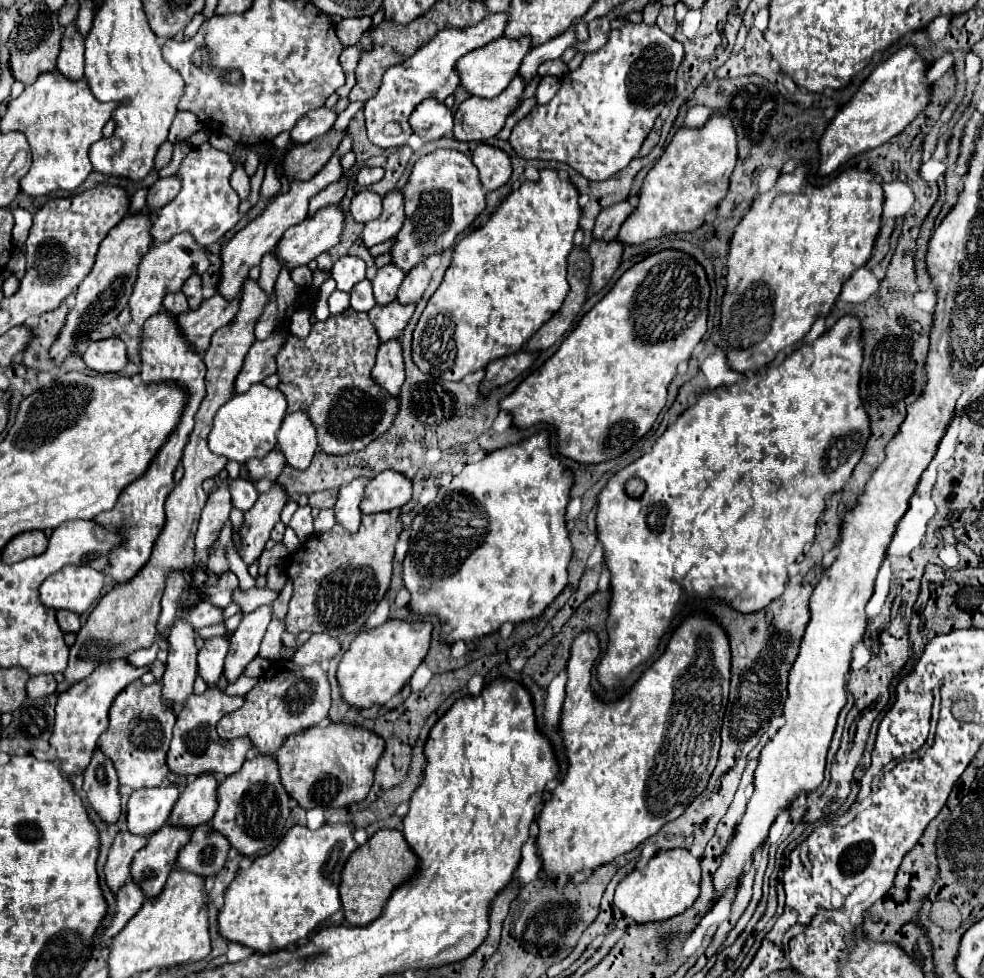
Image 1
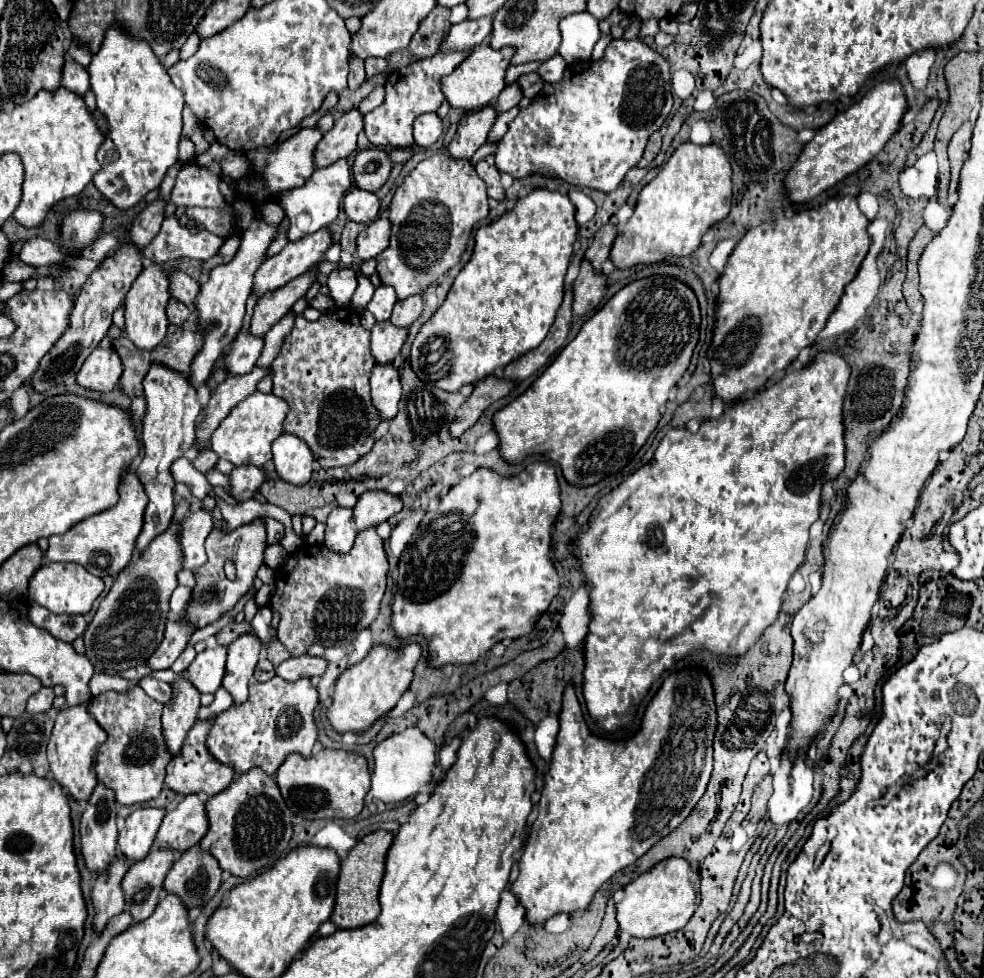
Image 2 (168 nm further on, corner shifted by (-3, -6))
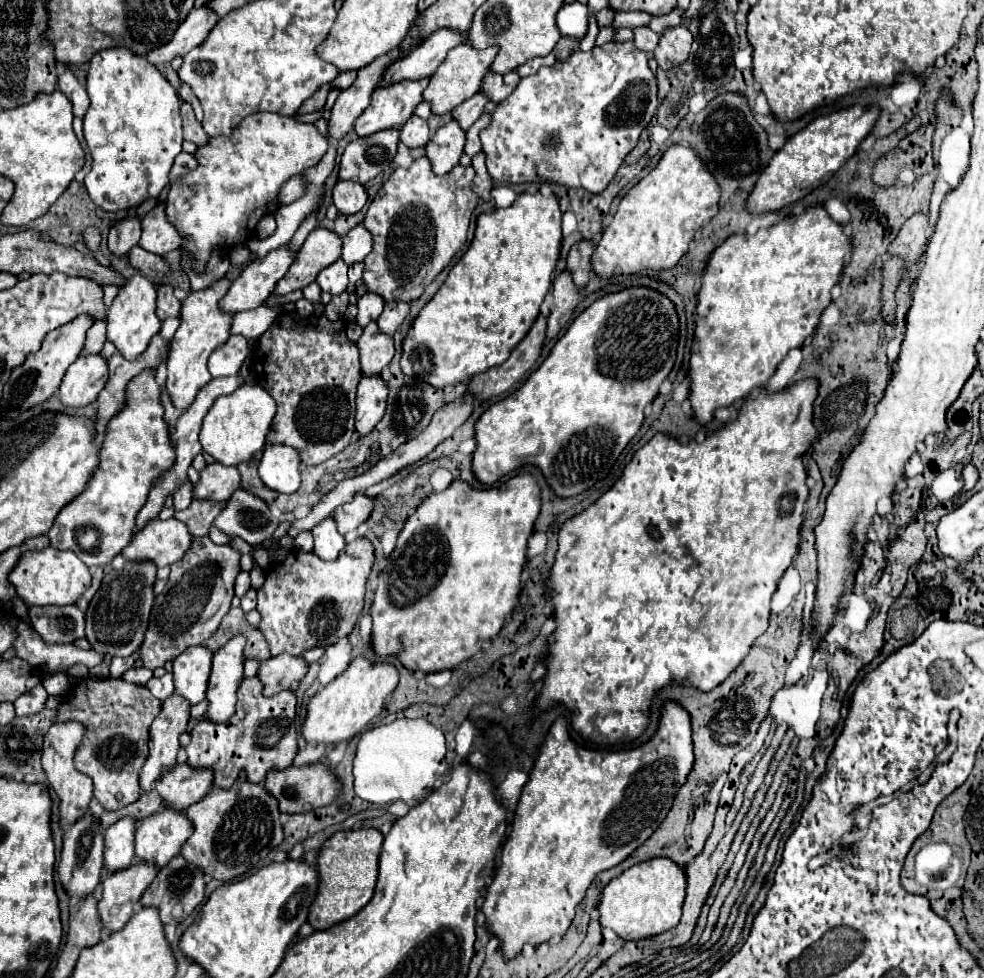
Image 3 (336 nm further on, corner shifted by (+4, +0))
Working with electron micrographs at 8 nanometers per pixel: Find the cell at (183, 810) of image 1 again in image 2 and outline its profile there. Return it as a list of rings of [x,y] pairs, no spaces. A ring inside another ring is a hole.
[[[196,793],[186,795],[176,809],[166,813],[152,849],[172,849],[182,853],[188,847],[198,845],[208,827],[210,823],[204,799]]]

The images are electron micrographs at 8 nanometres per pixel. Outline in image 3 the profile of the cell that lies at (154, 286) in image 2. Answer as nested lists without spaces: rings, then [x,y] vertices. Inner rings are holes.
[[[135,275],[131,277],[125,287],[119,289],[117,297],[113,299],[109,313],[107,313],[107,341],[111,341],[115,345],[115,349],[127,359],[133,361],[137,355],[141,355],[153,335],[159,333],[161,321],[155,315],[155,285],[143,277],[143,275]]]

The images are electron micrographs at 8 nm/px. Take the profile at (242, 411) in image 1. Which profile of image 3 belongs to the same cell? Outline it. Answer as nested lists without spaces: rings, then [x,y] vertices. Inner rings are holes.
[[[245,383],[231,395],[221,395],[213,401],[199,433],[203,451],[221,465],[239,465],[243,461],[249,461],[253,453],[265,445],[265,437],[273,417],[275,401],[269,397],[269,393],[261,385]]]

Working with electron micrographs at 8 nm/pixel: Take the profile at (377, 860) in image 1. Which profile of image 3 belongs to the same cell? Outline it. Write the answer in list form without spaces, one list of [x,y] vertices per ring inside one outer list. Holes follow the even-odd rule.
[[[377,829],[337,831],[321,845],[317,855],[319,887],[307,917],[313,929],[317,931],[329,929],[335,923],[341,923],[357,915],[367,905],[367,901],[373,897],[373,889],[377,883],[381,845],[383,845],[383,835]]]

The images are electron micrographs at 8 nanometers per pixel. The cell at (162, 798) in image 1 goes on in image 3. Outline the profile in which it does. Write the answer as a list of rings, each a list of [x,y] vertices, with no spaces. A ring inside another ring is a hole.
[[[131,817],[119,819],[105,831],[103,863],[107,871],[115,873],[127,869],[133,863],[133,833],[135,833],[135,819]]]

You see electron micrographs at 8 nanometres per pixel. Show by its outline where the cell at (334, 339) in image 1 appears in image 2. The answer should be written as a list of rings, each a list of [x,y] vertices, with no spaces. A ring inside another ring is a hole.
[[[338,307],[330,313],[320,315],[318,321],[306,321],[302,315],[296,317],[292,333],[284,339],[280,355],[272,361],[274,395],[290,405],[284,419],[284,431],[298,435],[308,443],[320,467],[344,467],[356,463],[374,445],[374,431],[384,421],[380,411],[372,405],[370,397],[370,371],[374,367],[374,355],[370,351],[370,331],[360,325],[360,313],[354,307]]]

